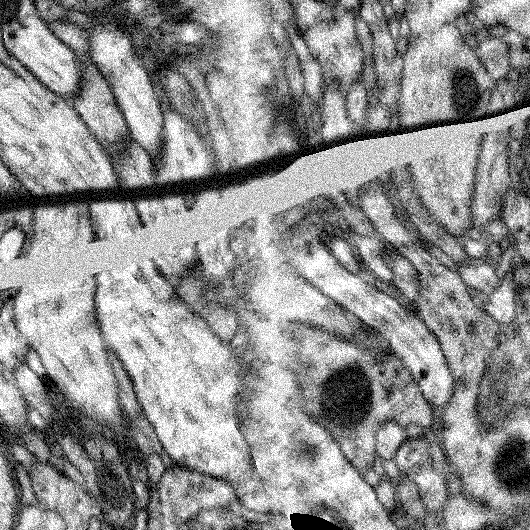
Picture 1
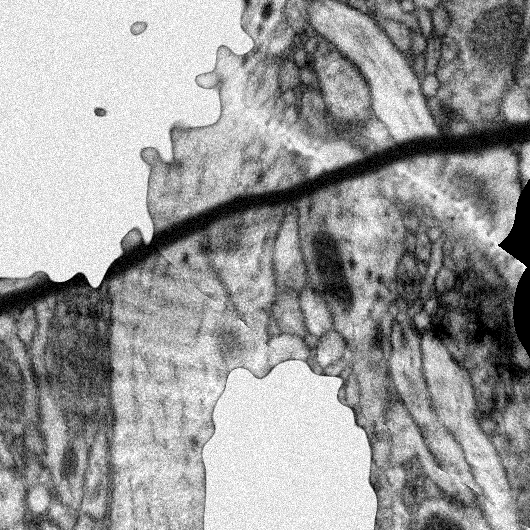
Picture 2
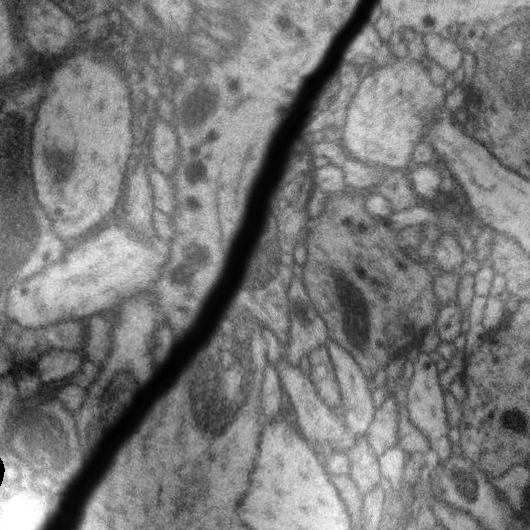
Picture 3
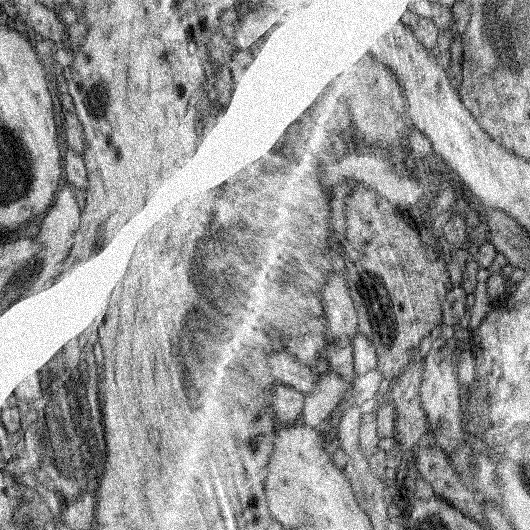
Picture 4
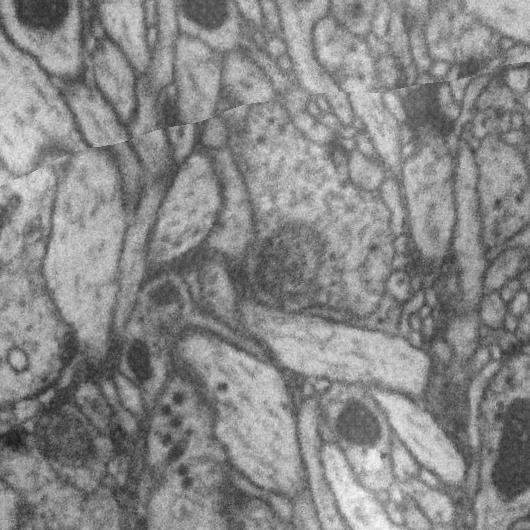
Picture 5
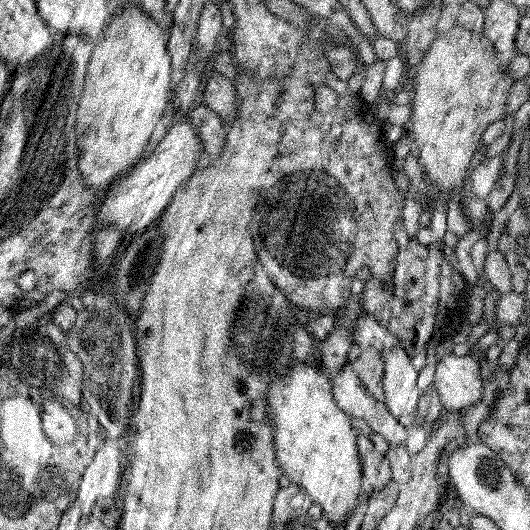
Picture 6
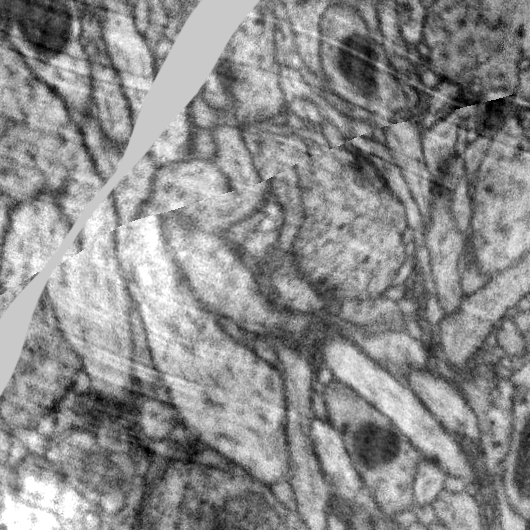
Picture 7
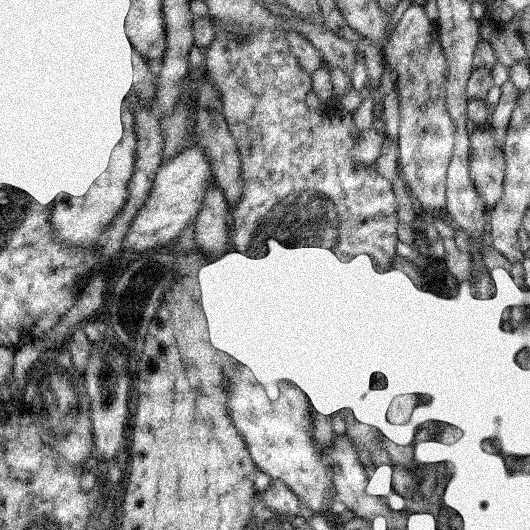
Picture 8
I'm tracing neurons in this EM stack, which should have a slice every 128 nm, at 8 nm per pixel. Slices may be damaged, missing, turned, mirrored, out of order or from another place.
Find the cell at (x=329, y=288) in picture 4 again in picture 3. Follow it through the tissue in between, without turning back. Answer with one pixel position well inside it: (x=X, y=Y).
(x=310, y=326)

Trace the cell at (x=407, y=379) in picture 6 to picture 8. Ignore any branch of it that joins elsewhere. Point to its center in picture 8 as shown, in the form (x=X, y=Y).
(x=401, y=408)

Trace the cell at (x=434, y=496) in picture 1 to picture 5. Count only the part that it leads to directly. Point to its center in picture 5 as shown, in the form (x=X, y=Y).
(x=439, y=507)

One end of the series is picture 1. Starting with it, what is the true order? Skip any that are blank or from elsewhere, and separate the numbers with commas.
1, 7, 5, 8, 6, 3, 4, 2

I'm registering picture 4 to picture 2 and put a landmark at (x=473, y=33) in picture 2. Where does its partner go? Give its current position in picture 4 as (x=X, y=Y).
(x=495, y=12)

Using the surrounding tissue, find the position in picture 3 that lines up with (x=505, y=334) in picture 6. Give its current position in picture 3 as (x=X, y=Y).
(x=453, y=334)

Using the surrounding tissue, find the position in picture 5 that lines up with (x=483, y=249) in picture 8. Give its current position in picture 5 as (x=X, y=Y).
(x=475, y=272)

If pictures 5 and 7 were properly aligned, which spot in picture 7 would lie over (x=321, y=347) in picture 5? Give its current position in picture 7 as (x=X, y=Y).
(x=330, y=340)

